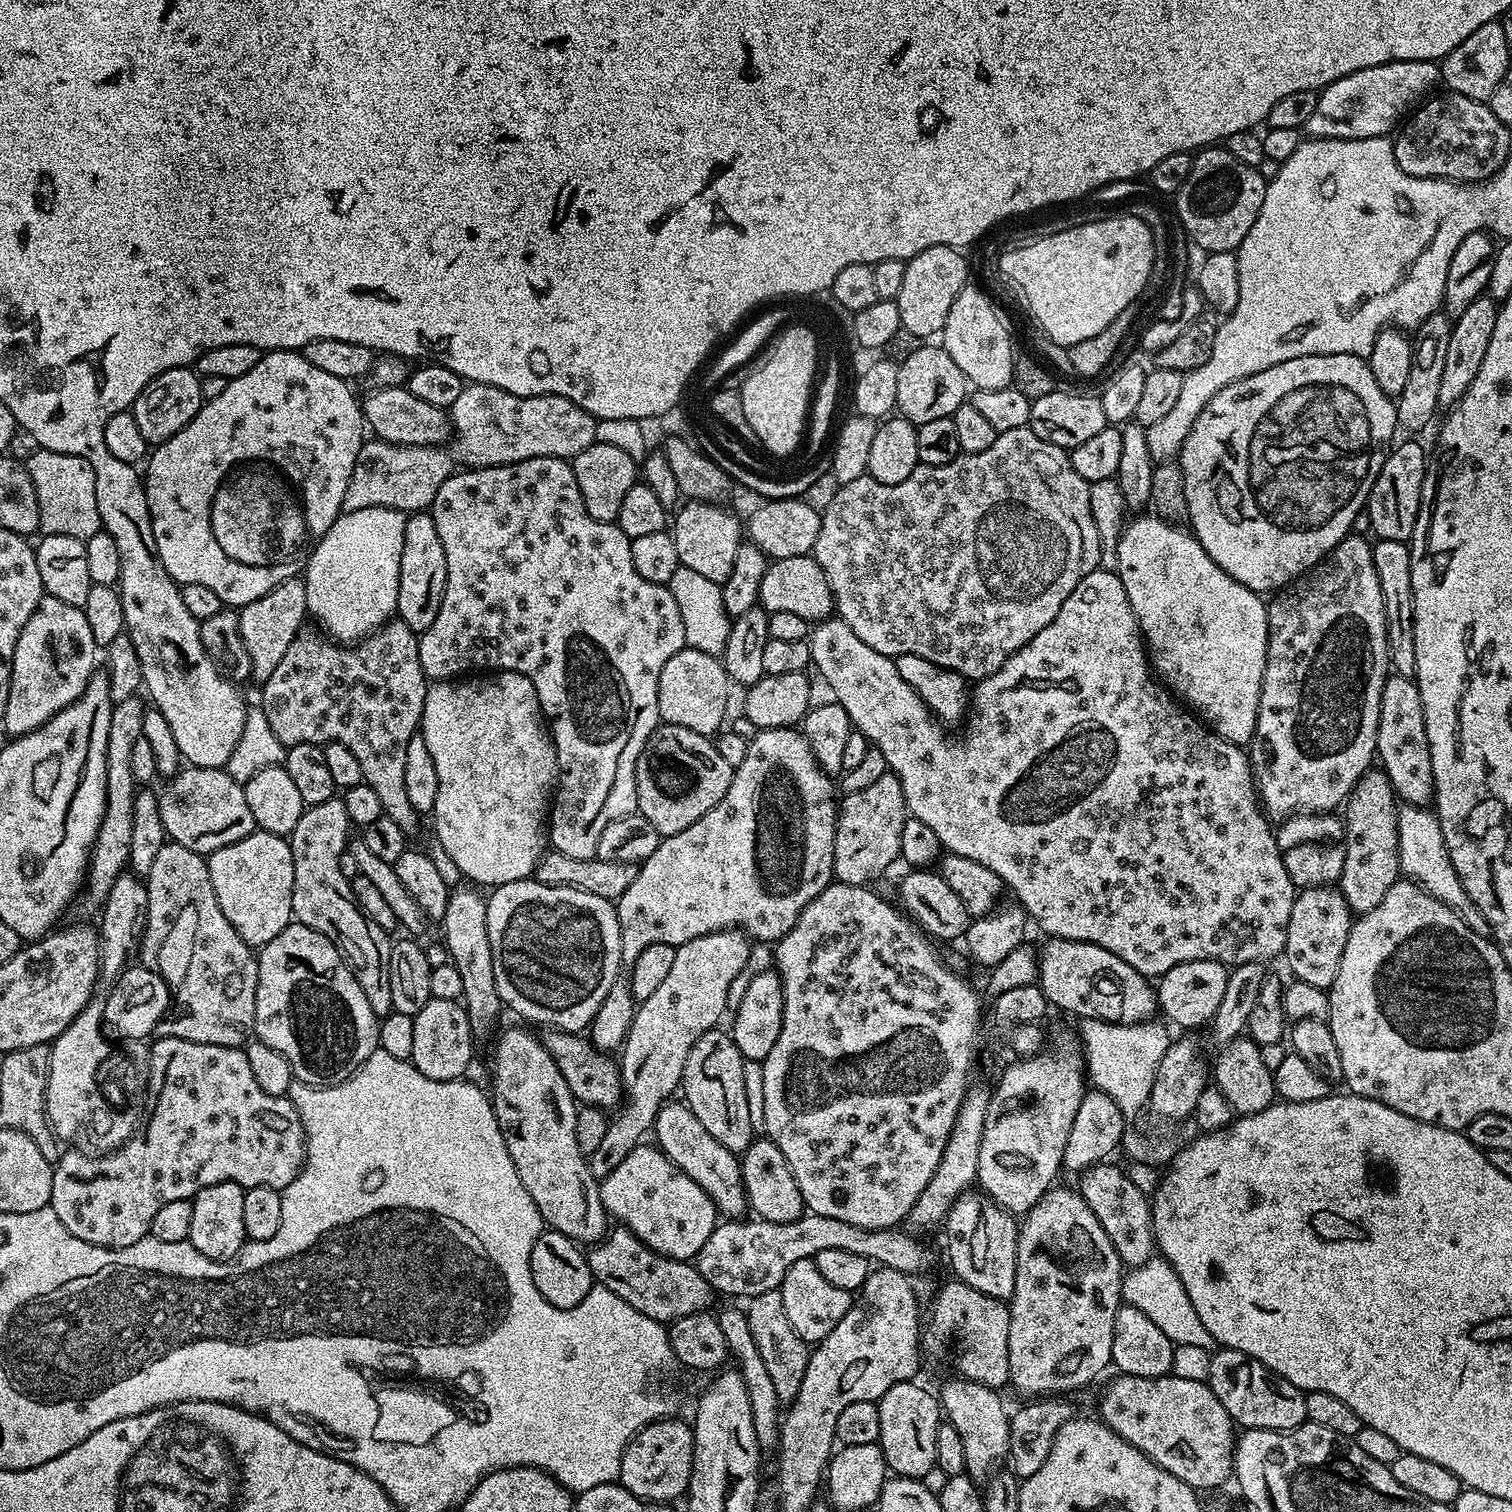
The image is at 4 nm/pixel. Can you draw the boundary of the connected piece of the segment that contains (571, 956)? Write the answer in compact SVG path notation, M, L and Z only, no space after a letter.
M534 878L509 880L506 884L493 887L491 892L492 896L487 897L488 913L486 914L486 922L490 934L490 950L494 958L494 982L500 995L501 1005L505 1009L513 1008L522 1019L529 1020L529 1022L524 1021L529 1025L548 1024L544 1026L552 1030L583 1033L591 1025L598 1006L602 1006L606 994L610 994L610 986L614 986L614 982L621 975L620 971L622 971L620 963L620 923L618 922L615 903L606 898L598 898L598 894L590 894L581 888L567 888L561 884L546 886L545 884L539 884Z

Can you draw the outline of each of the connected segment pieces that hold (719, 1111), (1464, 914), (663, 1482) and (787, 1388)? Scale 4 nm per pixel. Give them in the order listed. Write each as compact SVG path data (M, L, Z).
M719 1027L711 1028L706 1034L702 1034L702 1038L698 1038L698 1042L694 1042L684 1067L682 1093L684 1092L685 1097L683 1096L683 1099L686 1101L688 1109L698 1118L698 1122L702 1122L702 1126L706 1126L706 1130L710 1130L710 1135L713 1138L718 1138L718 1142L722 1142L722 1146L726 1146L726 1150L743 1154L752 1145L754 1126L750 1122L750 1118L746 1118L746 1124L730 1124L728 1122L728 1118L726 1118L728 1100L726 1100L726 1092L724 1092L724 1082L720 1078L722 1072L718 1072L714 1066L708 1064L708 1062L714 1062L720 1058L720 1062L734 1062L732 1064L732 1068L734 1068L741 1056L731 1035L727 1031L720 1031Z
M1404 806L1398 812L1398 842L1400 843L1400 870L1407 879L1420 885L1431 896L1436 896L1449 904L1454 911L1470 926L1470 930L1487 933L1488 923L1474 906L1474 902L1466 894L1458 874L1448 857L1446 842L1442 838L1442 830L1438 821L1428 808Z
M680 1418L667 1420L655 1420L653 1424L647 1424L626 1446L622 1454L622 1466L618 1482L630 1494L634 1494L640 1500L649 1502L673 1502L685 1495L688 1491L688 1483L692 1477L692 1428L684 1425Z
M779 1289L753 1296L747 1304L749 1304L746 1306L749 1328L780 1403L784 1406L792 1404L797 1391L801 1388L801 1379L808 1365L809 1345L800 1339L790 1326Z

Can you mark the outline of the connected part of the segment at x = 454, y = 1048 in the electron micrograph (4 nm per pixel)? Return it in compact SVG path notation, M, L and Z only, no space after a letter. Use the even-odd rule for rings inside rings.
M428 1000L422 1010L412 1017L414 1022L414 1050L411 1063L426 1078L459 1080L472 1060L472 1031L468 1012L460 1000Z

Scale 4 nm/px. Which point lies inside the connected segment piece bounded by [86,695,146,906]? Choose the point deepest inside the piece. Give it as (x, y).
(109, 859)

